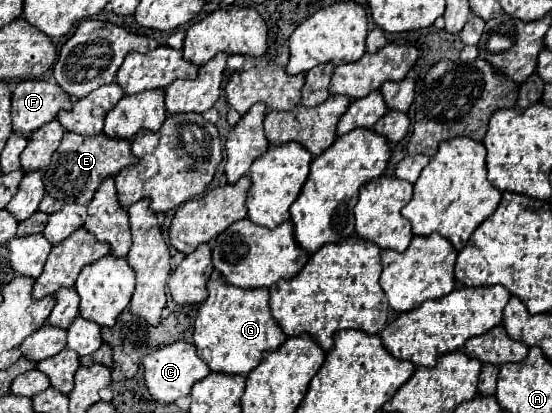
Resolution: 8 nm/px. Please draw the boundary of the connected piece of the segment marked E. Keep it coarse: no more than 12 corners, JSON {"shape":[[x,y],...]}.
{"shape":[[65,132],[45,190],[89,204],[103,178],[135,164],[131,140]]}

